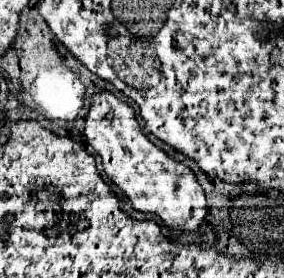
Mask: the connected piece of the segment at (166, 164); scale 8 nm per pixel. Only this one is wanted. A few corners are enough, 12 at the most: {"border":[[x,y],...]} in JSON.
{"border":[[110,91],[84,135],[134,211],[190,233],[206,217],[192,169],[152,145]]}

